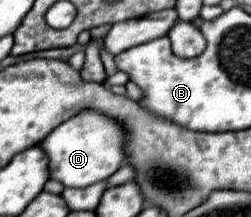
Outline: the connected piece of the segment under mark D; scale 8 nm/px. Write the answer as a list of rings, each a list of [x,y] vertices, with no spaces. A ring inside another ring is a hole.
[[[83,110],[81,114],[71,116],[71,120],[57,126],[43,142],[41,148],[51,158],[51,178],[63,182],[67,188],[85,188],[89,184],[107,180],[115,170],[119,170],[125,160],[127,148],[127,128],[119,124],[119,120],[95,112]]]

